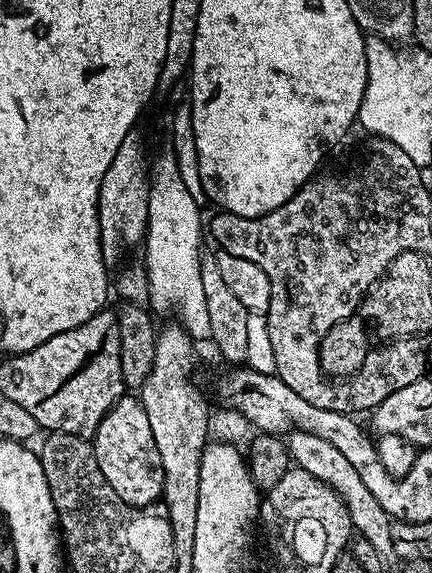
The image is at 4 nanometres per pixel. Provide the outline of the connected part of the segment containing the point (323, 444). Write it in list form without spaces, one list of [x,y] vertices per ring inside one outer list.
[[[292,430],[288,434],[287,444],[292,464],[298,469],[307,471],[307,475],[315,475],[323,483],[327,483],[339,495],[339,499],[347,507],[351,515],[354,530],[363,540],[369,540],[372,547],[382,555],[392,554],[391,518],[385,514],[383,507],[367,491],[363,479],[359,479],[359,471],[351,467],[351,463],[327,439],[319,439],[319,435],[311,435],[307,431]]]

